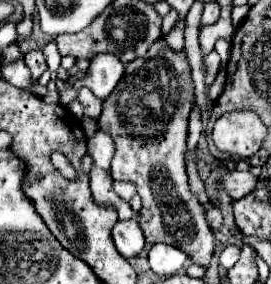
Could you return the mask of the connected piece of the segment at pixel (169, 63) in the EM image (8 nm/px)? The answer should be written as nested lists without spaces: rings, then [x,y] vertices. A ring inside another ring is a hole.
[[[159,38],[151,44],[147,56],[125,66],[125,74],[115,86],[115,92],[111,92],[111,96],[103,102],[97,126],[115,142],[115,156],[111,162],[113,180],[133,182],[143,200],[139,224],[145,232],[147,244],[155,244],[159,238],[163,244],[183,248],[195,264],[209,266],[215,250],[215,238],[205,220],[205,208],[189,188],[183,162],[193,88],[185,52],[173,52],[167,42]],[[137,132],[163,134],[159,138],[141,138]]]

